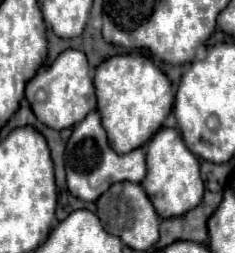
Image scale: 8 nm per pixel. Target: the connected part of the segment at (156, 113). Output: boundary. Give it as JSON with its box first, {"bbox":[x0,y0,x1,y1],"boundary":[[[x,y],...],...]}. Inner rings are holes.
{"bbox":[94,55,174,153],"boundary":[[[114,55],[102,61],[94,77],[98,113],[116,153],[128,153],[142,147],[164,123],[172,111],[174,93],[170,79],[146,55]]]}

